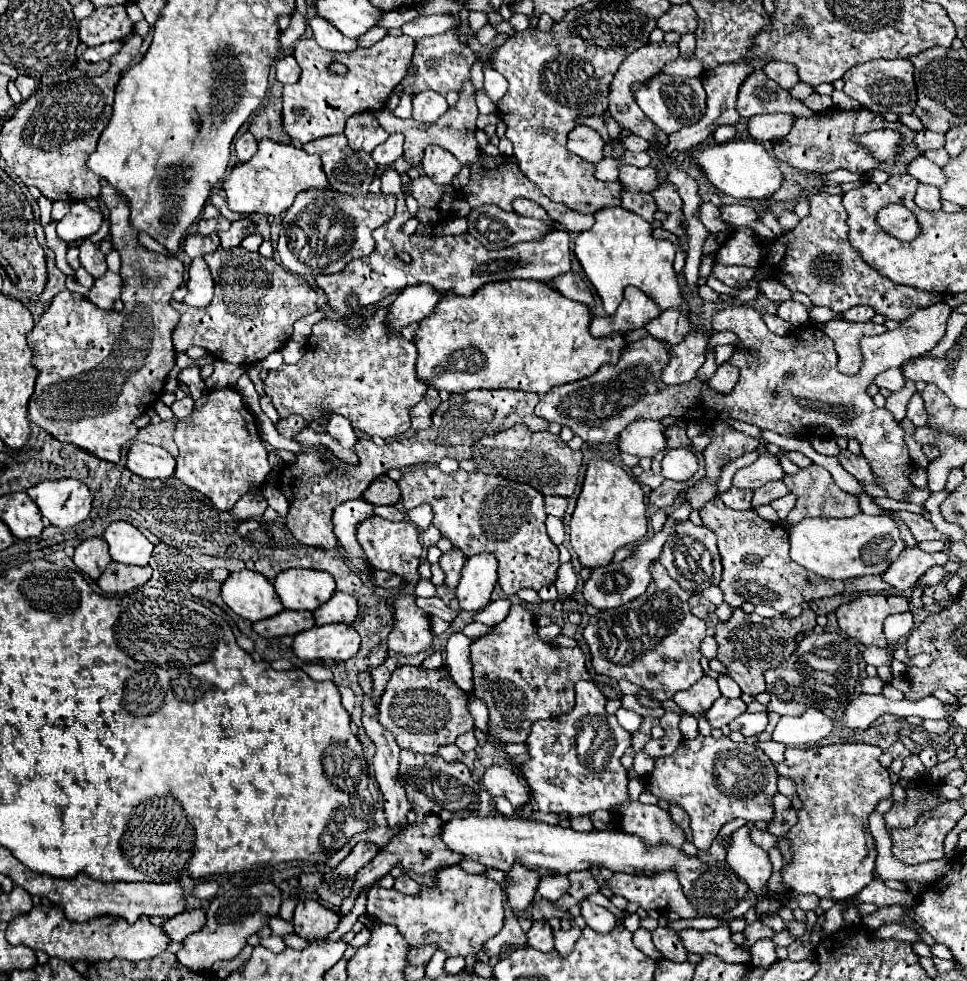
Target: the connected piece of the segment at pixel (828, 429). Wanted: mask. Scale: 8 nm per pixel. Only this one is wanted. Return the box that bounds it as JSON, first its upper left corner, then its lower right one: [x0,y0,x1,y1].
[536,303,950,511]

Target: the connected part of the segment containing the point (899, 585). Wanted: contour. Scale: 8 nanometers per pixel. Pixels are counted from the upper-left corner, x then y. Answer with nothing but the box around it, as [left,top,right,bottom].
[882,545,948,591]

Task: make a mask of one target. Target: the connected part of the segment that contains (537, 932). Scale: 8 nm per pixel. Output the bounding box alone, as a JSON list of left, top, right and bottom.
[526,921,554,953]

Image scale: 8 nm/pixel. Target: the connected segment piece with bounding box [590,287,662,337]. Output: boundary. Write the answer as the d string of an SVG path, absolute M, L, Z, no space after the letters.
M626 287L624 301L620 303L618 311L614 315L594 317L590 323L590 333L594 337L604 337L610 333L628 333L632 329L644 327L660 313L662 309L654 303L654 299L642 295L642 291L638 291L636 287Z

